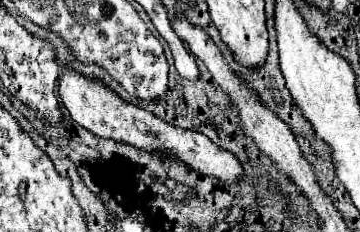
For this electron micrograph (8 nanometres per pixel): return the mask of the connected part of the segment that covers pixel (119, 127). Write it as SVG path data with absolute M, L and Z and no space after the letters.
M68 64L62 66L62 72L60 72L60 98L62 98L70 118L76 124L80 124L82 128L94 132L96 136L126 142L126 144L132 144L136 148L144 148L150 152L162 152L166 156L174 154L182 162L190 164L196 172L206 174L206 176L214 176L214 178L222 180L224 184L236 184L244 176L242 162L232 152L218 148L204 134L194 132L194 130L186 130L186 128L176 128L168 122L156 118L152 112L122 100L100 78L88 78L88 76L76 72Z

